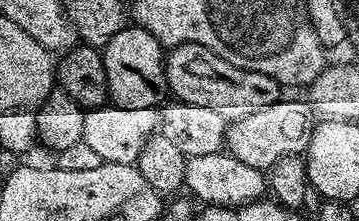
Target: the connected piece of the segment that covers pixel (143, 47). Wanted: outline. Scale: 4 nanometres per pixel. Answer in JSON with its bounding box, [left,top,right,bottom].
[102,27,168,109]

